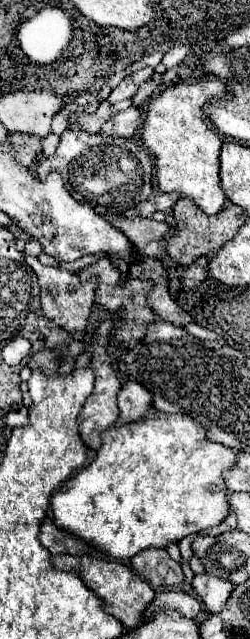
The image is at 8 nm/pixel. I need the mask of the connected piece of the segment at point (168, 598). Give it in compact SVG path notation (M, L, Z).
M165 590L165 592L159 592L155 596L155 602L147 608L147 612L151 614L167 612L167 610L179 610L185 618L197 618L197 614L201 612L201 602L191 594Z

